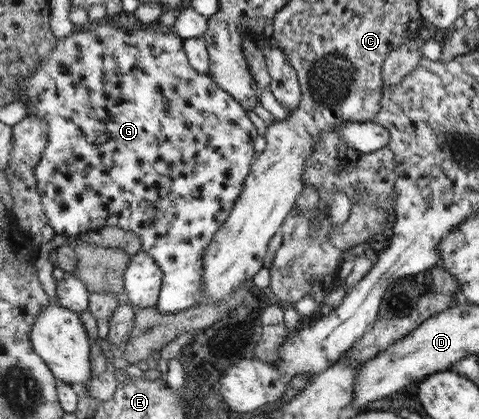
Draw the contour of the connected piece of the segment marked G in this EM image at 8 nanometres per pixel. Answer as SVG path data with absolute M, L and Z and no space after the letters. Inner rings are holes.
M109 19L87 27L75 28L71 36L57 40L56 47L51 54L40 62L37 70L23 80L24 100L29 102L29 115L37 115L45 122L48 131L48 143L42 154L42 159L35 167L35 176L38 179L38 191L45 208L46 216L56 234L69 237L85 234L89 231L98 231L105 226L119 226L138 234L143 244L141 250L154 257L163 271L161 298L158 299L156 309L165 314L185 311L200 305L202 302L203 257L211 239L219 231L222 224L230 216L239 196L242 194L245 180L251 172L253 160L253 140L257 138L257 130L250 120L249 112L236 98L224 90L214 77L201 74L189 61L184 48L184 39L170 32L158 32L145 25L134 26L130 32L120 28L119 21Z

